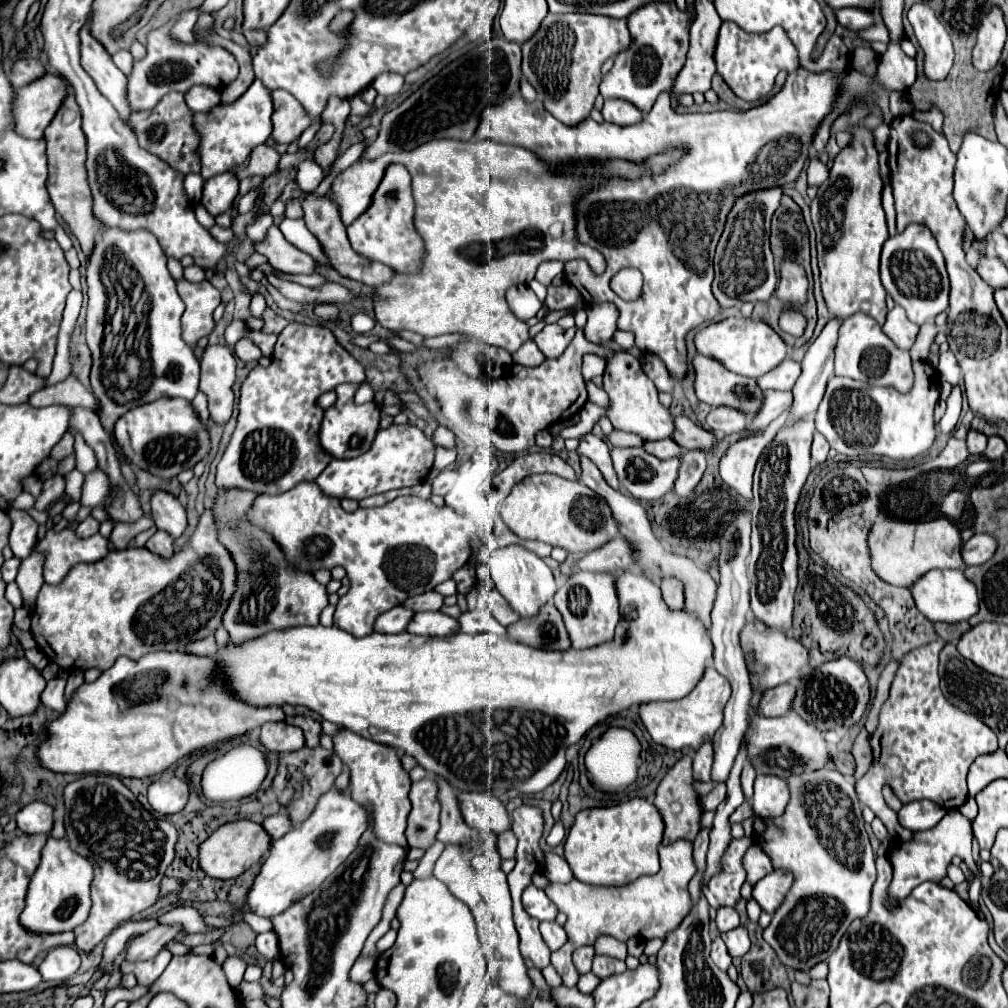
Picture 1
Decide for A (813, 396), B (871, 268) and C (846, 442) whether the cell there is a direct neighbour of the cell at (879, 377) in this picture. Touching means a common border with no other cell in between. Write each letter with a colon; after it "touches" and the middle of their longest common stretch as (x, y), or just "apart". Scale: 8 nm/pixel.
A: touches (834, 347)
B: touches (866, 315)
C: touches (881, 386)

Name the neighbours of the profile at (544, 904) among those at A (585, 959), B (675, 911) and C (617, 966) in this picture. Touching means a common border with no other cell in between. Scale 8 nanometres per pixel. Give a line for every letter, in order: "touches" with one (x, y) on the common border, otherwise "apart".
A: apart
B: touches (551, 900)
C: apart

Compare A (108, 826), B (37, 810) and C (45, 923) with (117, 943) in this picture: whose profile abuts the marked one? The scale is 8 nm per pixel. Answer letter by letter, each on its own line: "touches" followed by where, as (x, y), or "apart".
A: touches (112, 932)
B: apart
C: apart

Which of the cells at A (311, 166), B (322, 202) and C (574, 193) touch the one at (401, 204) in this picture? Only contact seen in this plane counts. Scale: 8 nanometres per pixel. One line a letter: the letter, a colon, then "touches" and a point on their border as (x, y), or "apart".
A: apart
B: touches (365, 255)
C: touches (413, 217)

